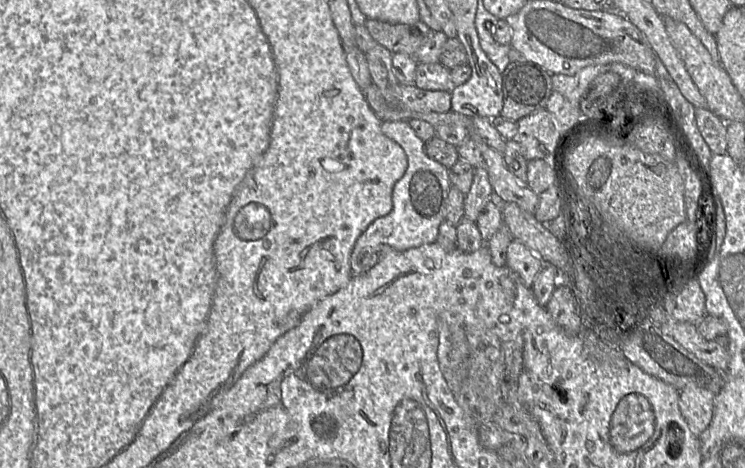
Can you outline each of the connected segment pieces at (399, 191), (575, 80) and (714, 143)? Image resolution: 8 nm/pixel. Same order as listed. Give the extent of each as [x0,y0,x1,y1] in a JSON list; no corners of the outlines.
[[350,121,451,276],[551,64,610,105],[695,108,727,155]]

